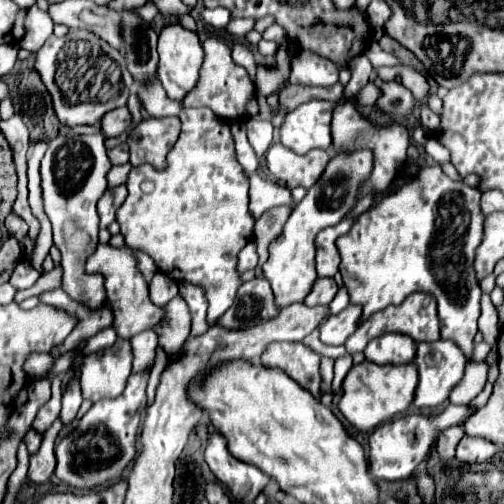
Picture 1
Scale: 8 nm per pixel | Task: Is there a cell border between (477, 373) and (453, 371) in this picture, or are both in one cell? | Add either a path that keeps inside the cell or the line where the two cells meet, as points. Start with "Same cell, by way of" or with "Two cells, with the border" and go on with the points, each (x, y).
Two cells, with the border (447, 402), (451, 390), (454, 390), (454, 387), (458, 386), (459, 382), (463, 379), (463, 376), (465, 375), (466, 365), (468, 364), (469, 360)

